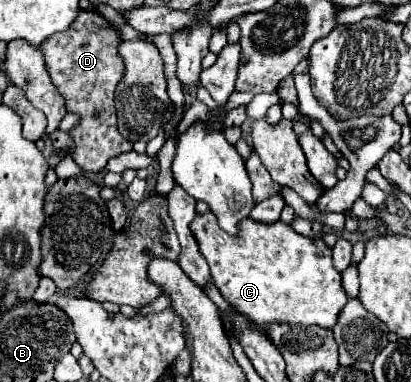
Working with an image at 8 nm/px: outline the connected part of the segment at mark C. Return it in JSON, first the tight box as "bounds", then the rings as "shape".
{"bounds":[191,213,349,327],"shape":[[[197,213],[191,223],[191,233],[199,245],[199,253],[207,259],[209,269],[213,273],[213,283],[225,301],[237,311],[239,315],[247,317],[257,325],[265,323],[299,323],[299,325],[319,325],[319,327],[333,327],[339,311],[349,301],[345,291],[341,289],[341,275],[333,267],[331,249],[319,237],[305,237],[293,231],[291,225],[277,221],[277,223],[259,223],[253,219],[241,219],[239,235],[227,235],[215,221],[211,213]]]}

